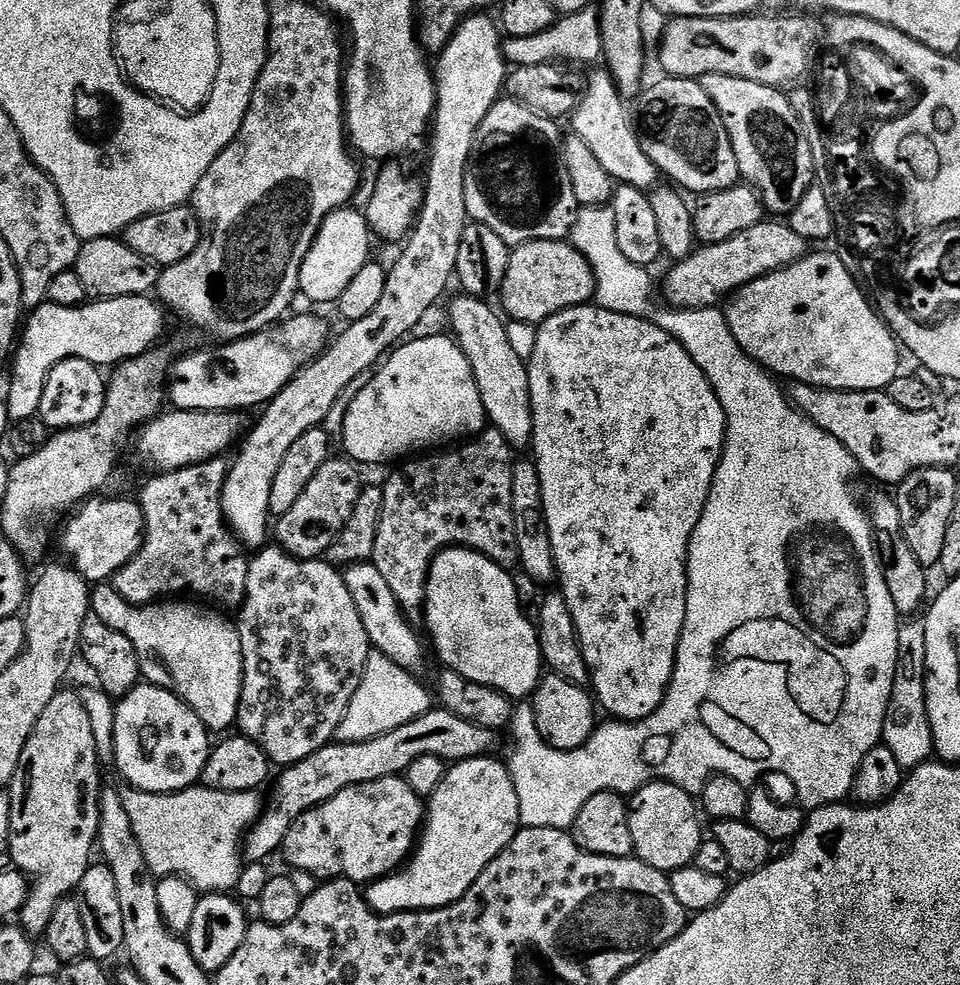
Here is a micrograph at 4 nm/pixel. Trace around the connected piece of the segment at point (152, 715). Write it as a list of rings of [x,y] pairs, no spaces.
[[[141,682],[134,690],[119,697],[114,714],[114,763],[120,771],[123,783],[130,788],[137,788],[143,792],[167,794],[181,792],[193,787],[203,777],[204,767],[208,761],[210,751],[210,733],[208,727],[190,710],[190,706],[183,704],[174,693],[156,684]]]

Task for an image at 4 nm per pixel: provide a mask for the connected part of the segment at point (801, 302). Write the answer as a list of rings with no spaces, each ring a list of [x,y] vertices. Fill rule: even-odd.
[[[816,252],[804,257],[804,259],[792,264],[789,268],[783,268],[781,272],[772,272],[768,276],[758,278],[754,282],[750,282],[746,287],[735,293],[733,302],[729,308],[726,308],[728,325],[734,334],[734,338],[738,342],[738,346],[742,346],[742,350],[752,360],[757,360],[763,368],[767,368],[769,373],[775,374],[777,377],[785,378],[789,376],[789,381],[797,384],[810,384],[813,388],[832,388],[835,392],[879,392],[887,389],[890,382],[894,382],[894,378],[901,375],[900,368],[900,352],[901,345],[898,343],[888,325],[884,323],[879,311],[875,307],[868,305],[868,300],[864,297],[864,292],[859,288],[857,277],[850,274],[846,270],[839,258],[829,252]]]

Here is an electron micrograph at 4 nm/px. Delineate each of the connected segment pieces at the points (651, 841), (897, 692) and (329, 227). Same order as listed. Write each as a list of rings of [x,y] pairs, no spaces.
[[[653,780],[632,793],[628,813],[635,859],[665,874],[689,867],[695,861],[698,846],[706,839],[706,828],[700,825],[702,812],[693,793],[667,780]]]
[[[912,618],[900,625],[898,666],[894,670],[894,690],[890,690],[882,737],[885,746],[894,753],[898,766],[905,770],[929,763],[934,756],[934,734],[930,730],[930,714],[926,710],[927,677],[924,622],[923,619]]]
[[[345,206],[331,212],[326,222],[322,222],[300,267],[300,291],[316,306],[335,305],[342,290],[346,290],[346,286],[350,286],[350,281],[358,275],[358,270],[370,263],[371,256],[368,255],[372,252],[372,240],[374,233],[363,211],[355,212],[352,206]]]

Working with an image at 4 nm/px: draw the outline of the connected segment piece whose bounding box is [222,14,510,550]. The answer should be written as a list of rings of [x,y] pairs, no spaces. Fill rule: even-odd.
[[[491,15],[467,16],[457,26],[455,34],[450,38],[444,51],[439,53],[437,60],[440,61],[437,64],[435,61],[436,111],[434,127],[430,132],[432,157],[428,160],[428,180],[426,179],[424,184],[424,202],[420,205],[420,215],[416,217],[416,223],[412,225],[411,232],[403,241],[404,249],[401,250],[400,257],[393,262],[392,268],[390,264],[387,269],[386,290],[382,293],[378,306],[374,306],[374,310],[370,310],[366,318],[351,321],[347,325],[348,329],[337,340],[335,337],[311,364],[305,364],[297,372],[296,377],[273,400],[268,401],[266,407],[259,413],[261,414],[260,425],[252,433],[249,431],[243,437],[239,445],[240,453],[237,454],[236,461],[234,459],[231,461],[228,477],[222,490],[222,510],[228,527],[245,549],[259,550],[265,547],[267,540],[264,539],[270,536],[270,490],[274,487],[274,477],[278,474],[278,466],[282,466],[282,458],[286,458],[290,446],[294,446],[294,442],[298,442],[298,438],[302,438],[306,430],[321,427],[327,421],[330,410],[334,410],[334,402],[338,397],[345,395],[349,391],[347,388],[363,372],[371,373],[381,363],[382,358],[387,357],[405,338],[411,337],[415,333],[412,331],[423,322],[424,315],[443,298],[448,283],[453,283],[458,250],[462,247],[462,234],[470,222],[466,210],[466,166],[472,153],[474,138],[478,134],[478,126],[482,126],[486,114],[490,114],[492,107],[502,99],[510,71],[504,58],[501,29],[497,21],[493,17],[491,20],[488,16]]]

